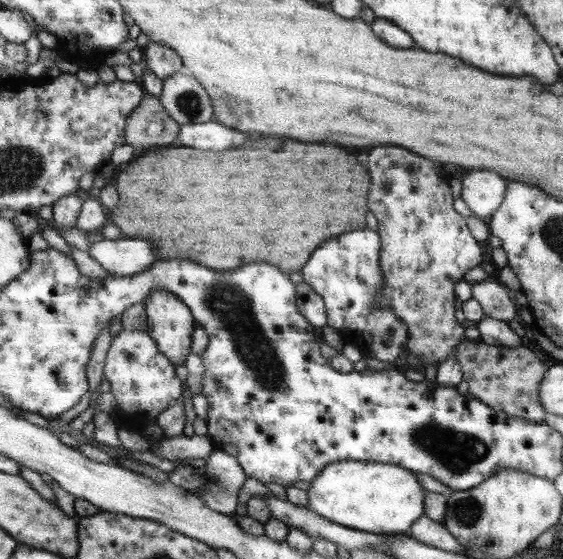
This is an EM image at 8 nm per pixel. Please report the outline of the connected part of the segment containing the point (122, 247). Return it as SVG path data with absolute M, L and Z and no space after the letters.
M103 239L89 244L88 254L115 276L135 276L158 261L157 252L147 240Z

